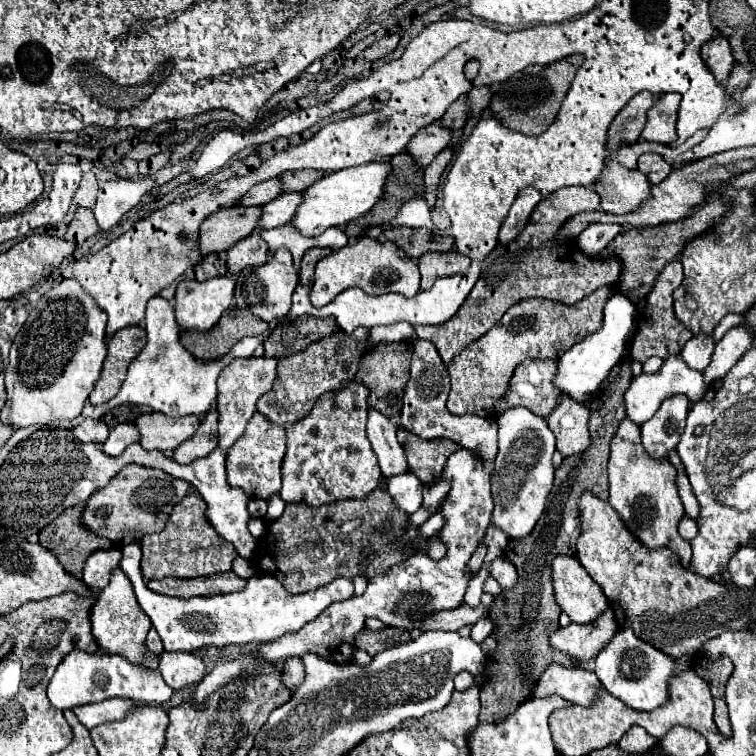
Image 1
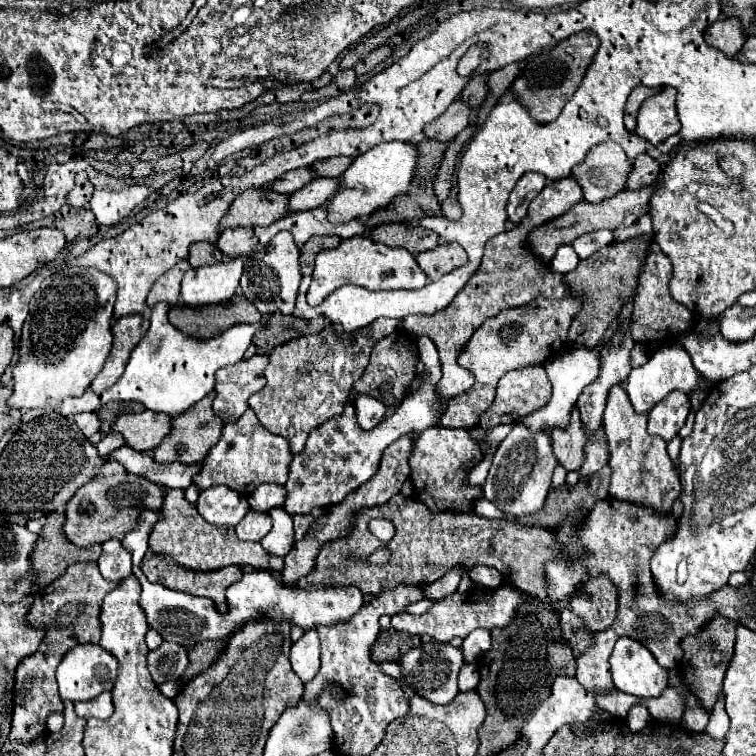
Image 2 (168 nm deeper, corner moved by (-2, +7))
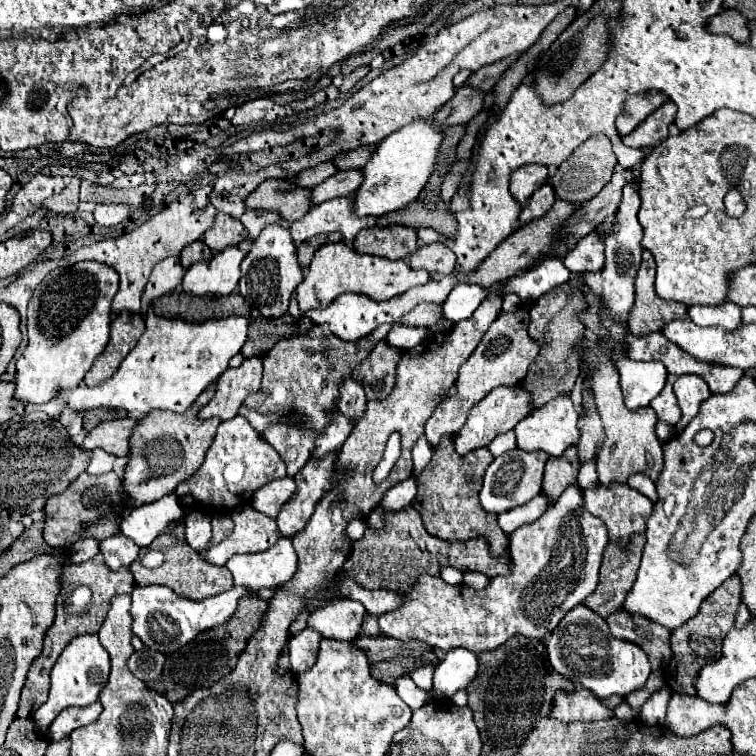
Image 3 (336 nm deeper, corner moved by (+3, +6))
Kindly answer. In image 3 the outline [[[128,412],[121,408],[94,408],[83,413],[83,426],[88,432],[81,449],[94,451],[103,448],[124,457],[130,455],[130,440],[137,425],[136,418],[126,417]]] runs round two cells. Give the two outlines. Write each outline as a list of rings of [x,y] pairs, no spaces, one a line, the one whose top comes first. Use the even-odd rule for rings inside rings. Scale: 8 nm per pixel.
[[[94,408],[83,413],[83,426],[85,430],[90,433],[94,427],[98,426],[104,421],[125,418],[128,412],[121,408]]]
[[[129,417],[104,421],[86,435],[81,449],[94,451],[96,448],[103,448],[114,456],[128,456],[131,450],[130,440],[136,425],[136,418]]]

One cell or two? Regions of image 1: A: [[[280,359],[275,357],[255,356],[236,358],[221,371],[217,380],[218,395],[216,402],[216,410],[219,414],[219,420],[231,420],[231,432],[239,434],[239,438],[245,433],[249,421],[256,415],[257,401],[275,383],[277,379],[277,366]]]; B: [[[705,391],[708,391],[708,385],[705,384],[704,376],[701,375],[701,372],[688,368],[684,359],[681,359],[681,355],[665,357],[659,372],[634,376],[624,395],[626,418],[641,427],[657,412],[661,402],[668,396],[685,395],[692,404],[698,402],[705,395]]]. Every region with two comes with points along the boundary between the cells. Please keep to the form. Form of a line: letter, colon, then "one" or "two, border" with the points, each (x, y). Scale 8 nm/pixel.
A: one
B: one

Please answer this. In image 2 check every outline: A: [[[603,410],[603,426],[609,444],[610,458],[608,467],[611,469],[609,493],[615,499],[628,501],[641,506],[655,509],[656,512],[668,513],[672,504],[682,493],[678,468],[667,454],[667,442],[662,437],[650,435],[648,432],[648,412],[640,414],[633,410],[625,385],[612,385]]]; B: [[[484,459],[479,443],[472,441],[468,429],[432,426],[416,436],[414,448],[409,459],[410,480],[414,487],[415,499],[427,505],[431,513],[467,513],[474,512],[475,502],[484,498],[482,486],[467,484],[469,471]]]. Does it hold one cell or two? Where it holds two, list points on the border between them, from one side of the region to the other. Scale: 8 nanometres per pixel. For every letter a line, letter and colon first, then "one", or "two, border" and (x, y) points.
A: one
B: one

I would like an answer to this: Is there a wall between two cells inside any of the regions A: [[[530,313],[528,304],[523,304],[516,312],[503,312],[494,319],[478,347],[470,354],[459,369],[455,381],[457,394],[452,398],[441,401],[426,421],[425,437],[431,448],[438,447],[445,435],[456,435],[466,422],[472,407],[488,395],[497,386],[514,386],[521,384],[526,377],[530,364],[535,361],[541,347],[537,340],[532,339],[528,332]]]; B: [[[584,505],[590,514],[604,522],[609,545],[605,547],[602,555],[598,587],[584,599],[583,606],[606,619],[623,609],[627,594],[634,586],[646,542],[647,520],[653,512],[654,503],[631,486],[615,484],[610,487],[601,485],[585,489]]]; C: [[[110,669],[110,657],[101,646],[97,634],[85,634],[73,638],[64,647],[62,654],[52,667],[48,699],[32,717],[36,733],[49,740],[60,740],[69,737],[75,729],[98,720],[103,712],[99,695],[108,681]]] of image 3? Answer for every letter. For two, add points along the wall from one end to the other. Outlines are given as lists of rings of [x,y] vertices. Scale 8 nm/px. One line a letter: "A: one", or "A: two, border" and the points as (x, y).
A: one
B: two, border (644, 534), (637, 533), (624, 548), (619, 548), (613, 544), (609, 545)
C: two, border (98, 701), (82, 706), (67, 705), (53, 719), (45, 735)

